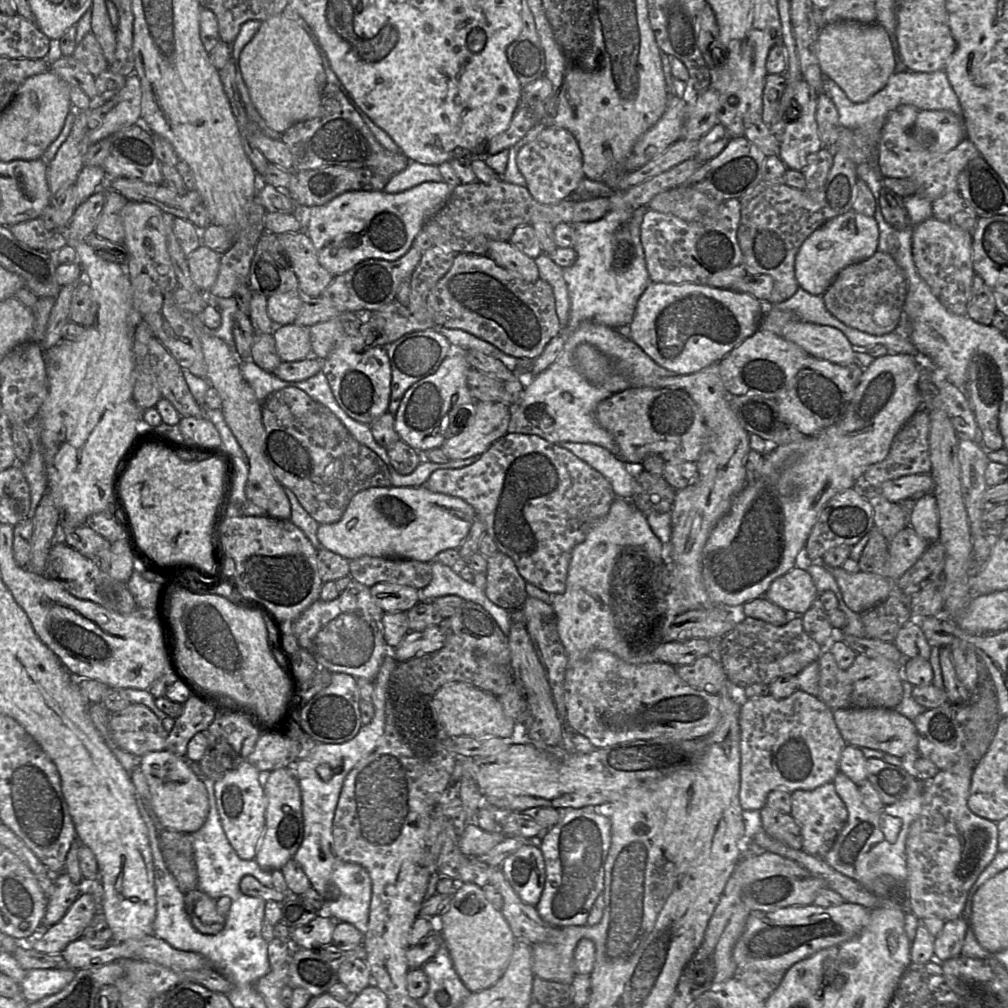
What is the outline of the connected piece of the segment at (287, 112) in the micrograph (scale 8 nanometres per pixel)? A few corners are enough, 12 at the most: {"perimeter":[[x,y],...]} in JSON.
{"perimeter":[[278,14],[240,54],[272,130],[319,114],[327,84],[307,32]]}

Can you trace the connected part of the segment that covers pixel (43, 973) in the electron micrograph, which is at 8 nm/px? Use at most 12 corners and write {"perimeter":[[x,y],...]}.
{"perimeter":[[33,969],[21,983],[35,1002],[56,994],[75,977],[73,969]]}

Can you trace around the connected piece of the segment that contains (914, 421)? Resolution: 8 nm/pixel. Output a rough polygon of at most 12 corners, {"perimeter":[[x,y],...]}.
{"perimeter":[[920,408],[861,483],[930,474],[930,420]]}

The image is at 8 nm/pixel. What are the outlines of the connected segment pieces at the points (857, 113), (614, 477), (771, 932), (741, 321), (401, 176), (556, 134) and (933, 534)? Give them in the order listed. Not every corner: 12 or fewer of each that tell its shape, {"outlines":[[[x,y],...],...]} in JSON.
{"outlines":[[[945,70],[894,72],[870,99],[854,103],[825,79],[844,128],[864,133],[878,170],[881,129],[900,105],[962,110]],[[592,443],[558,445],[601,473],[617,498],[633,496],[635,477],[621,457]],[[850,902],[751,911],[738,971],[787,970],[850,940],[870,910]],[[651,282],[628,337],[693,374],[758,331],[764,303],[695,283]],[[411,161],[383,192],[400,193],[423,182],[443,182],[438,166]],[[548,123],[518,152],[531,196],[555,205],[585,179],[577,140]],[[933,493],[914,500],[909,524],[930,544],[939,540]]]}

